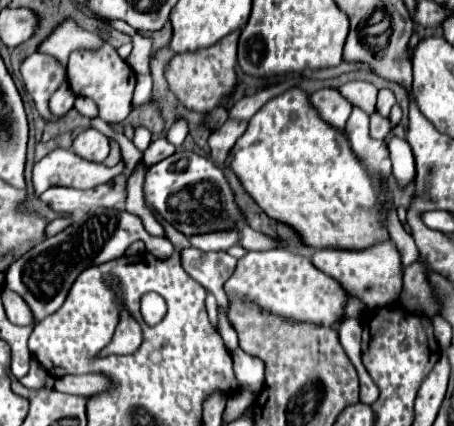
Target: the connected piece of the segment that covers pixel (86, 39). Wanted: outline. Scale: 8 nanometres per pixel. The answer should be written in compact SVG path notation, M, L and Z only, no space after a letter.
M66 18L38 46L38 52L56 58L66 68L70 52L82 50L82 48L96 48L96 46L102 46L102 44L104 44L104 40L98 34L90 34L88 30L80 28L72 18Z

